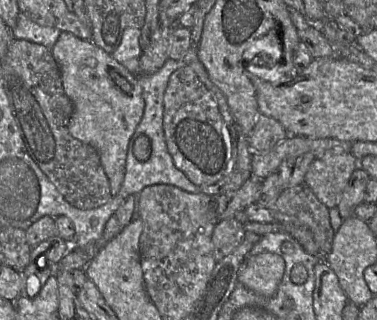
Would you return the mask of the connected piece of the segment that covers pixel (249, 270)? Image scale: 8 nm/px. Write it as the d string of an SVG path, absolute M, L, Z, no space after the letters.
M276 254L248 255L238 270L238 283L264 298L271 298L278 290L284 268L283 258Z

